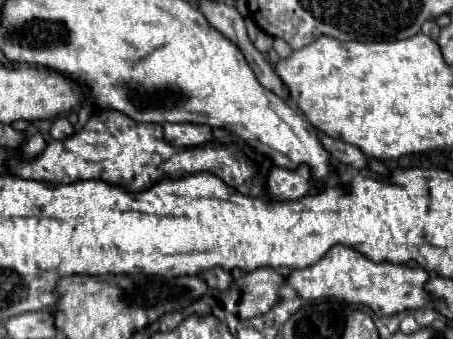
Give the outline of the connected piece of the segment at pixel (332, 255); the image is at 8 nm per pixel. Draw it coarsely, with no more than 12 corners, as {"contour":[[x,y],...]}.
{"contour":[[334,245],[284,283],[378,317],[424,307],[422,267],[374,263]]}

